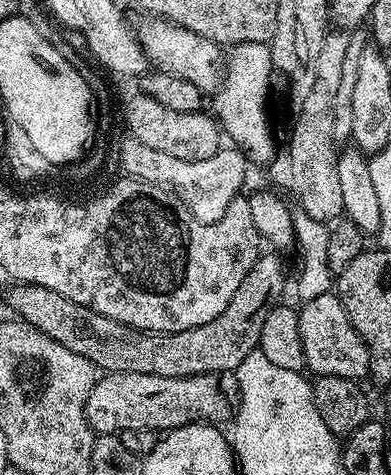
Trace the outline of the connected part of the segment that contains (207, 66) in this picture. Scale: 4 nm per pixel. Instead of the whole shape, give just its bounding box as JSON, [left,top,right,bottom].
[136,16,224,96]

